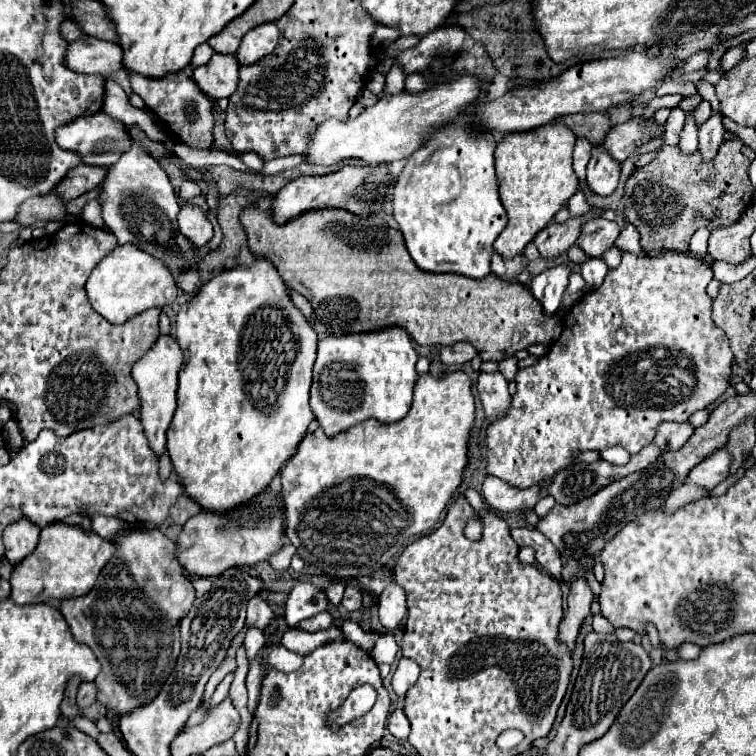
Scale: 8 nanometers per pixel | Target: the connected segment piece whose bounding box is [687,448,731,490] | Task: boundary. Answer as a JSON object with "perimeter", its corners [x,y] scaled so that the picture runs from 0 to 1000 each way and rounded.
{"perimeter":[[[954,593],[951,598],[943,598],[940,603],[935,603],[935,608],[925,611],[925,616],[914,619],[909,632],[917,640],[940,648],[964,630],[964,614],[967,614],[967,603],[959,593]]]}

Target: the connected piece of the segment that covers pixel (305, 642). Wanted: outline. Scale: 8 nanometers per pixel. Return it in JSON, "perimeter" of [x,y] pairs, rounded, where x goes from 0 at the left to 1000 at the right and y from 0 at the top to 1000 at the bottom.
{"perimeter":[[[446,828],[433,831],[433,833],[422,833],[422,836],[401,836],[401,833],[393,833],[393,831],[382,831],[374,839],[372,852],[385,862],[396,862],[398,868],[406,868],[417,857],[422,857],[433,849],[440,849],[440,847],[454,847],[454,839]]]}

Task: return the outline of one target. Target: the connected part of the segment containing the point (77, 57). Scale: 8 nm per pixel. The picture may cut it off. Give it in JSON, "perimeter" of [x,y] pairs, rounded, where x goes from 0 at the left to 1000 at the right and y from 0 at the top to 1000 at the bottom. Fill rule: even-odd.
{"perimeter":[[[104,50],[91,56],[86,85],[89,90],[110,98],[149,98],[160,93],[163,66],[152,56],[136,56],[126,50]]]}

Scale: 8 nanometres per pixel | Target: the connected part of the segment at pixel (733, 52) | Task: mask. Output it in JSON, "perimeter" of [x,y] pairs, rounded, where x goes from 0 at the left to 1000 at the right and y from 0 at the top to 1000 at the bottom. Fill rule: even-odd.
{"perimeter":[[[983,54],[975,61],[966,62],[960,66],[952,79],[952,89],[958,95],[963,95],[975,86],[985,74],[985,63],[991,56]]]}

